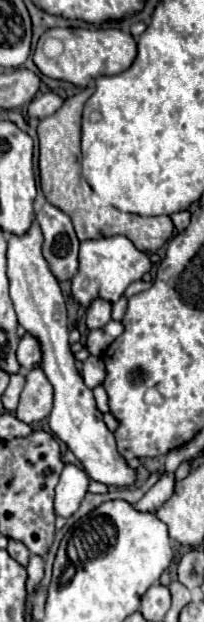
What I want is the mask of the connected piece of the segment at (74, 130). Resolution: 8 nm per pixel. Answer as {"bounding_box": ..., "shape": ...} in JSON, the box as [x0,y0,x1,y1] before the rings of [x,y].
{"bounding_box":[37,87,173,251],"shape":[[[91,87],[83,89],[81,93],[65,99],[61,109],[45,119],[41,119],[37,127],[39,135],[39,173],[41,173],[41,191],[51,205],[65,211],[75,227],[79,241],[123,235],[127,237],[139,251],[157,251],[161,245],[169,241],[173,235],[173,223],[167,215],[163,217],[145,217],[141,223],[135,223],[135,215],[121,213],[113,209],[110,203],[101,195],[97,195],[91,185],[83,177],[83,153],[79,149],[81,143],[81,122],[85,101],[93,93]]]}

